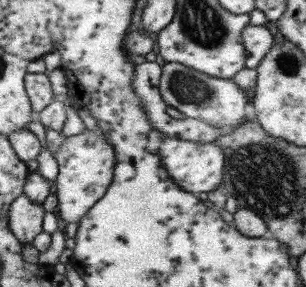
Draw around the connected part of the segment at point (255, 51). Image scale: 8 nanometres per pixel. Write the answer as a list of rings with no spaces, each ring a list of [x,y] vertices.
[[[250,25],[244,30],[243,49],[247,50],[245,68],[258,69],[263,58],[271,51],[275,44],[275,36],[265,26]]]

